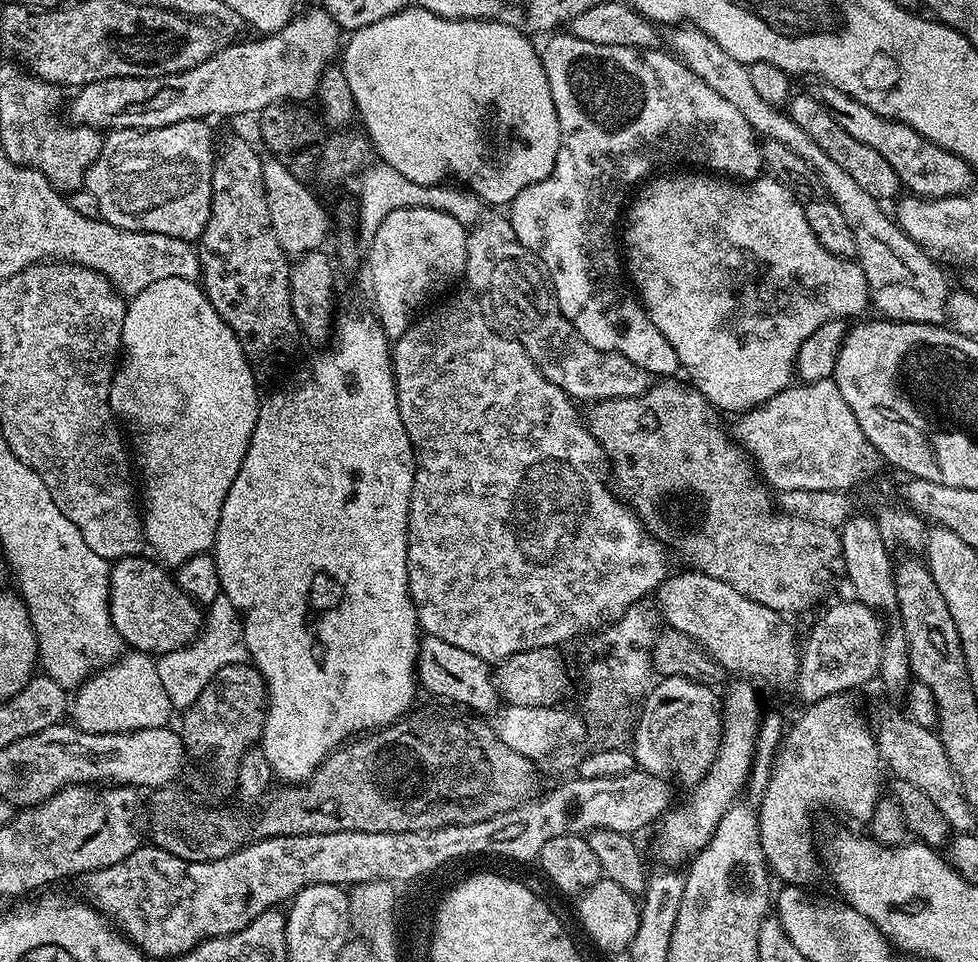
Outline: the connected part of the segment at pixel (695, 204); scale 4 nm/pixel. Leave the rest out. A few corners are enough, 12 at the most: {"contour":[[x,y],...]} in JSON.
{"contour":[[700,170],[627,209],[626,272],[743,414],[869,311],[797,193]]}

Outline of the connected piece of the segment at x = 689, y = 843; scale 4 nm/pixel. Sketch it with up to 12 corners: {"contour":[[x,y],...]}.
{"contour":[[751,683],[722,696],[724,729],[652,852],[684,866],[745,791],[762,717]]}

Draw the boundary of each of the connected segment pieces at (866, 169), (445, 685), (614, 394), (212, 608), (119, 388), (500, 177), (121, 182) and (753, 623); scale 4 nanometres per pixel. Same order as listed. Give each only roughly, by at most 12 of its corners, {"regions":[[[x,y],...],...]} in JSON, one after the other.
{"regions":[[[806,92],[788,113],[866,194],[901,195],[894,166]],[[421,637],[417,681],[477,715],[500,706],[487,661]],[[507,215],[469,231],[489,317],[573,401],[634,398],[650,373],[590,346]],[[223,592],[199,635],[154,667],[187,710],[228,665],[247,663],[241,613]],[[203,287],[127,301],[110,406],[151,555],[216,543],[261,393]],[[409,6],[347,37],[375,155],[511,205],[554,170],[529,37]],[[207,119],[108,132],[86,187],[100,219],[199,241]],[[710,574],[654,593],[667,627],[772,688],[799,671],[781,613]]]}

